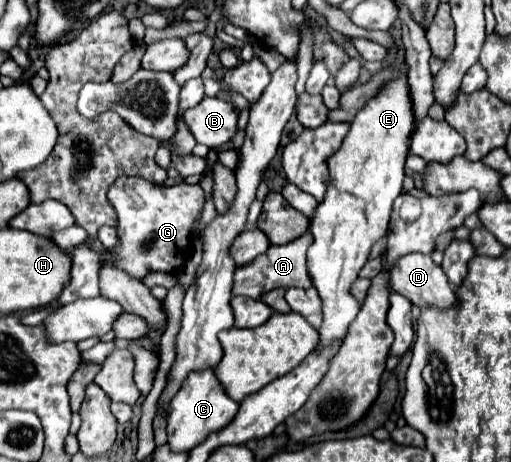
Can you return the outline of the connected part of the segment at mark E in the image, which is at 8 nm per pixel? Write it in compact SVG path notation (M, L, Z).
M394 59L390 69L396 71L398 77L388 79L378 93L366 101L364 109L360 109L350 123L342 147L330 157L328 191L324 201L316 207L310 225L314 243L308 249L308 271L322 297L324 311L324 321L318 329L318 345L330 345L336 339L346 337L350 323L360 311L360 303L352 297L350 285L358 279L358 271L368 261L372 245L386 235L392 203L402 191L414 117L406 59Z

